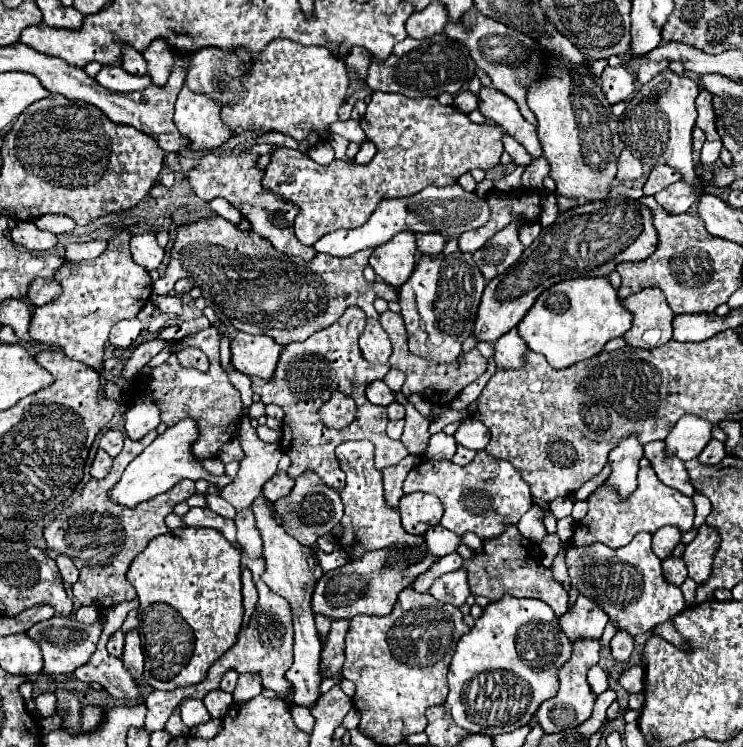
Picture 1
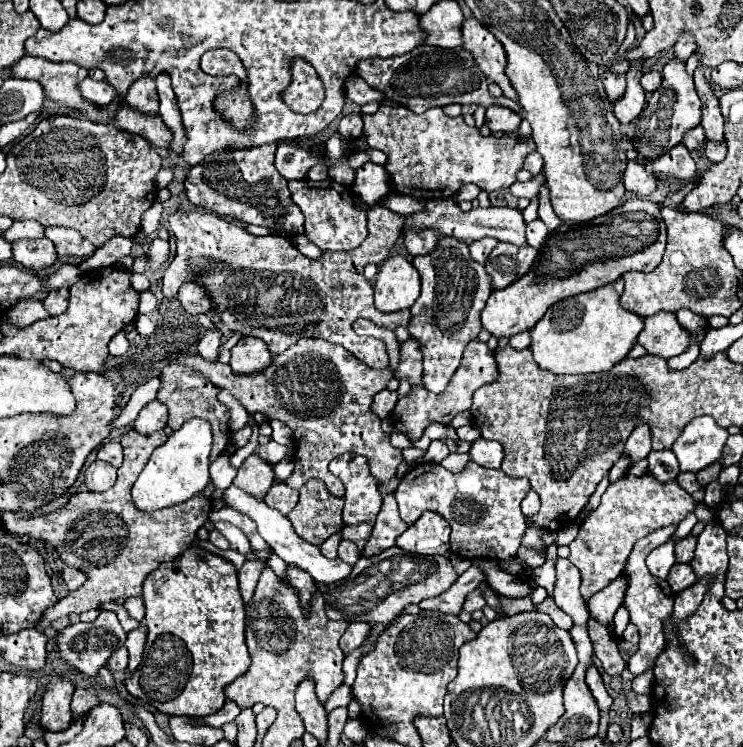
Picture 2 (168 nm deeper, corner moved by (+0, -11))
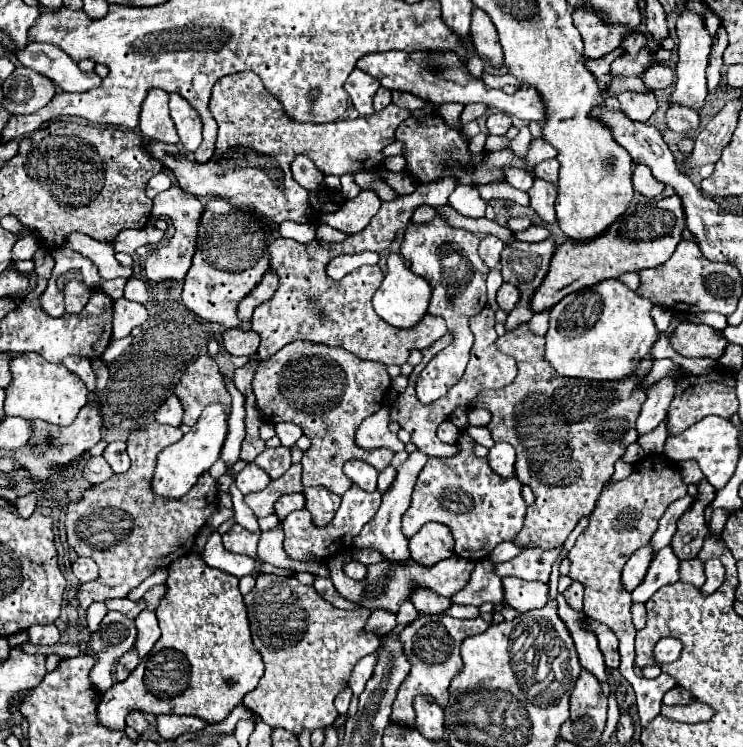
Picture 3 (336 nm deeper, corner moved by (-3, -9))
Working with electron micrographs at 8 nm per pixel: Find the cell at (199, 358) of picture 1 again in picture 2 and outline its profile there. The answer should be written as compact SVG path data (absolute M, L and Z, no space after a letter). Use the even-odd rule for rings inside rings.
M300 339L288 351L272 357L272 363L264 371L252 375L238 375L230 365L206 363L200 355L182 355L176 363L196 367L216 387L228 389L250 415L264 413L268 419L278 419L294 431L294 441L298 445L294 453L296 467L286 479L286 485L292 489L300 489L308 479L320 479L332 495L342 497L342 481L328 471L328 463L344 453L366 457L372 467L372 475L380 483L392 479L396 475L396 467L402 463L400 449L390 445L390 437L380 429L378 415L370 409L374 395L386 389L386 383L394 373L390 369L372 369L360 363L340 345L318 339Z

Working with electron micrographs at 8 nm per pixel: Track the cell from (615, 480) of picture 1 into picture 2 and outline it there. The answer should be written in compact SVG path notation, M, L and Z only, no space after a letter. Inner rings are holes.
M638 423L626 441L626 453L632 457L632 463L634 463L638 459L648 457L650 451L652 451L652 447L650 447L650 425Z

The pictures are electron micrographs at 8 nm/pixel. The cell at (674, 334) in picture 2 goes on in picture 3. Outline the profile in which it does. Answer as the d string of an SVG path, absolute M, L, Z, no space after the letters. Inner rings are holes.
M679 323L669 337L671 347L683 357L711 357L719 359L727 347L727 341L715 333L709 325Z

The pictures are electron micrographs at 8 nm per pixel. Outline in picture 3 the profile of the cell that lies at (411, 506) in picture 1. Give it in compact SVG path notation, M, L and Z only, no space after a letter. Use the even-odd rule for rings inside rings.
M427 523L409 539L411 557L421 565L435 565L453 553L451 529L443 523Z

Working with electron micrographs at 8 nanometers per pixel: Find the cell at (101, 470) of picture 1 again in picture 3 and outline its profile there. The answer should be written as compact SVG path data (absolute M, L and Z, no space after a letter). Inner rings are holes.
M91 457L83 465L83 479L93 485L109 481L111 477L113 477L113 469L111 469L111 465L107 465L107 461L103 457Z

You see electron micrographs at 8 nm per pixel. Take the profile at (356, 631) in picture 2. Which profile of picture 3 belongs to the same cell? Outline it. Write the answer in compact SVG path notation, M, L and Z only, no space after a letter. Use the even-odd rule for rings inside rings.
M377 609L377 611L373 611L371 617L367 619L365 631L377 633L377 637L383 637L383 633L389 633L395 625L397 625L397 621L395 621L395 615L393 615L393 613L383 611L383 609Z

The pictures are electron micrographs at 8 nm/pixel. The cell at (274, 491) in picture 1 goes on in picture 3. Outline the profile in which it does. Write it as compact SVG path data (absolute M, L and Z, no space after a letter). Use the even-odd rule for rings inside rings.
M303 493L283 495L283 497L279 497L279 501L275 503L275 513L277 513L279 519L285 519L291 511L303 509L303 505L305 505L305 497L303 497Z

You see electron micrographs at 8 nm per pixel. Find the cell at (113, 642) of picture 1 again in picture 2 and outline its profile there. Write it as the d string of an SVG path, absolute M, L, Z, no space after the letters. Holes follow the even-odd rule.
M120 647L120 651L116 651L108 659L108 669L110 671L124 671L126 667L128 667L128 651L124 647Z

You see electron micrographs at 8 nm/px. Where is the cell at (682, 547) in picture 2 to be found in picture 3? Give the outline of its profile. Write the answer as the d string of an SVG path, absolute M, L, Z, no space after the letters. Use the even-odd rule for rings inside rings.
M703 479L699 483L697 499L687 509L687 513L683 513L683 517L677 521L677 533L673 535L671 549L681 561L697 557L697 553L699 553L699 549L703 545L703 539L707 537L709 527L705 523L703 511L713 501L713 497L715 497L713 485L707 479Z

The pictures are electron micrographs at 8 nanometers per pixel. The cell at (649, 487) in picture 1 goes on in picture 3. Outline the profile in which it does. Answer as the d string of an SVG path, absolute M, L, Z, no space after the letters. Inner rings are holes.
M649 455L649 459L639 461L633 473L623 479L615 481L611 487L605 487L597 499L597 505L591 513L589 527L577 537L573 549L569 551L571 571L569 577L577 579L585 585L585 615L605 623L619 639L619 655L621 675L633 685L637 695L637 715L641 729L649 725L659 715L663 695L673 689L677 683L673 677L661 673L655 679L639 679L633 671L633 657L635 657L635 627L631 623L631 593L621 589L621 569L627 559L649 543L651 535L657 529L659 519L663 517L665 509L687 495L687 485L681 481L677 467L669 459L657 459L657 455Z

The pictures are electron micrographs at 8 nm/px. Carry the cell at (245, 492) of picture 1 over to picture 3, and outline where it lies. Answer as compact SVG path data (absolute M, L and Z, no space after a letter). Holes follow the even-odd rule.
M249 463L235 479L235 483L243 495L265 489L269 481L271 481L271 477L263 469L259 469L255 463Z

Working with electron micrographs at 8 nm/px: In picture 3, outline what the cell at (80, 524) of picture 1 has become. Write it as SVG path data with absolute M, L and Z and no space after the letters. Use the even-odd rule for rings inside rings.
M159 423L129 431L127 453L133 461L129 471L113 475L101 485L91 485L79 501L67 507L65 531L69 547L73 547L77 555L91 557L99 565L99 577L83 583L77 591L81 609L87 609L95 601L127 597L129 589L137 587L151 573L187 555L193 549L199 529L217 509L217 481L209 473L201 475L197 485L181 499L161 499L149 489L157 453L173 445L181 435L181 429Z

